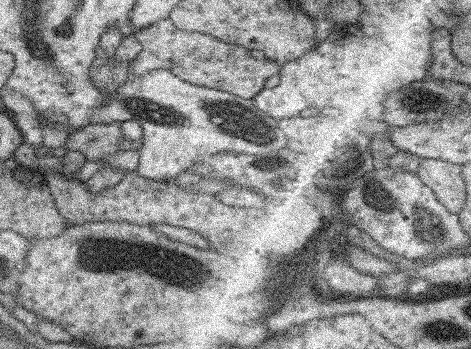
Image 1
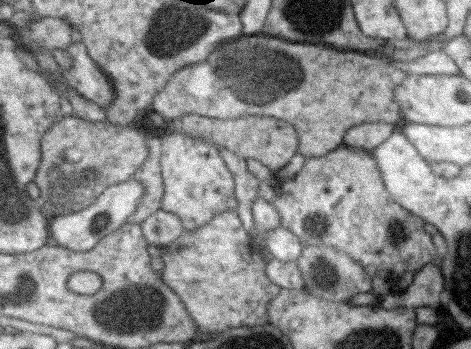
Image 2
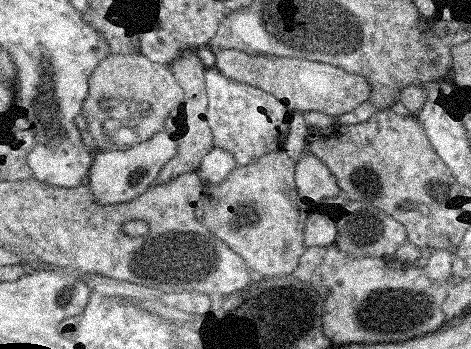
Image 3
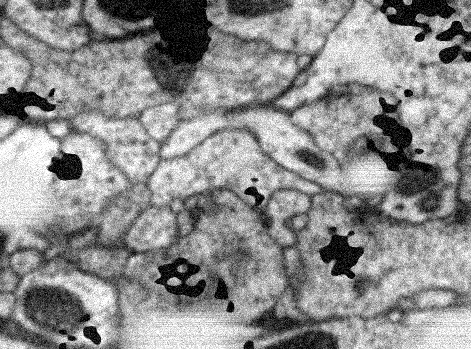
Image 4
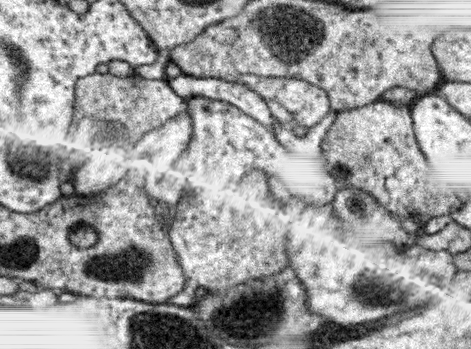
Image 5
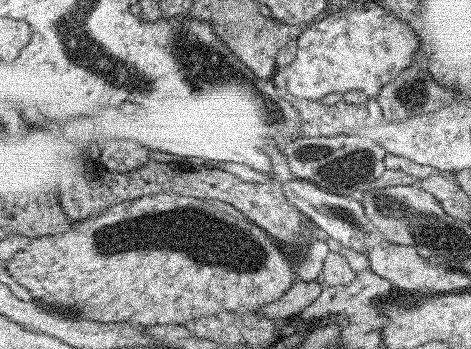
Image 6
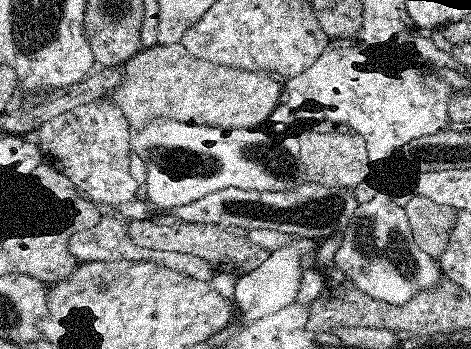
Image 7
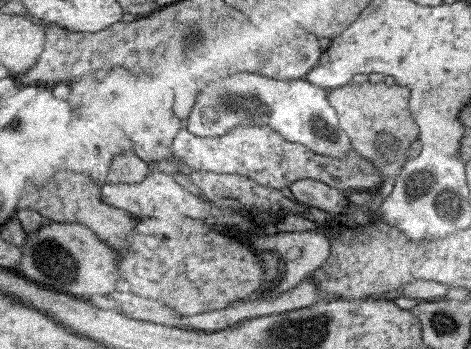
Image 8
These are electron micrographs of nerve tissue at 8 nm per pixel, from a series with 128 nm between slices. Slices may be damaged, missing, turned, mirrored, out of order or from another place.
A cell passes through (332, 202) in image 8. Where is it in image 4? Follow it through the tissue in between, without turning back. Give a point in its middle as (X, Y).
(282, 204)

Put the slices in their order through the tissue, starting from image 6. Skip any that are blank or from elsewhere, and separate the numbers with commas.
6, 1, 7, 8, 4, 5, 2, 3

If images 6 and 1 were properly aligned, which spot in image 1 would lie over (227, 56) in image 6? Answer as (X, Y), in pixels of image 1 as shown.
(202, 85)

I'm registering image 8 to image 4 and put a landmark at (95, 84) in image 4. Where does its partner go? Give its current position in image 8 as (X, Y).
(115, 57)

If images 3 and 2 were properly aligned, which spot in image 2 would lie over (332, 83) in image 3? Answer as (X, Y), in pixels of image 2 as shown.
(271, 129)

